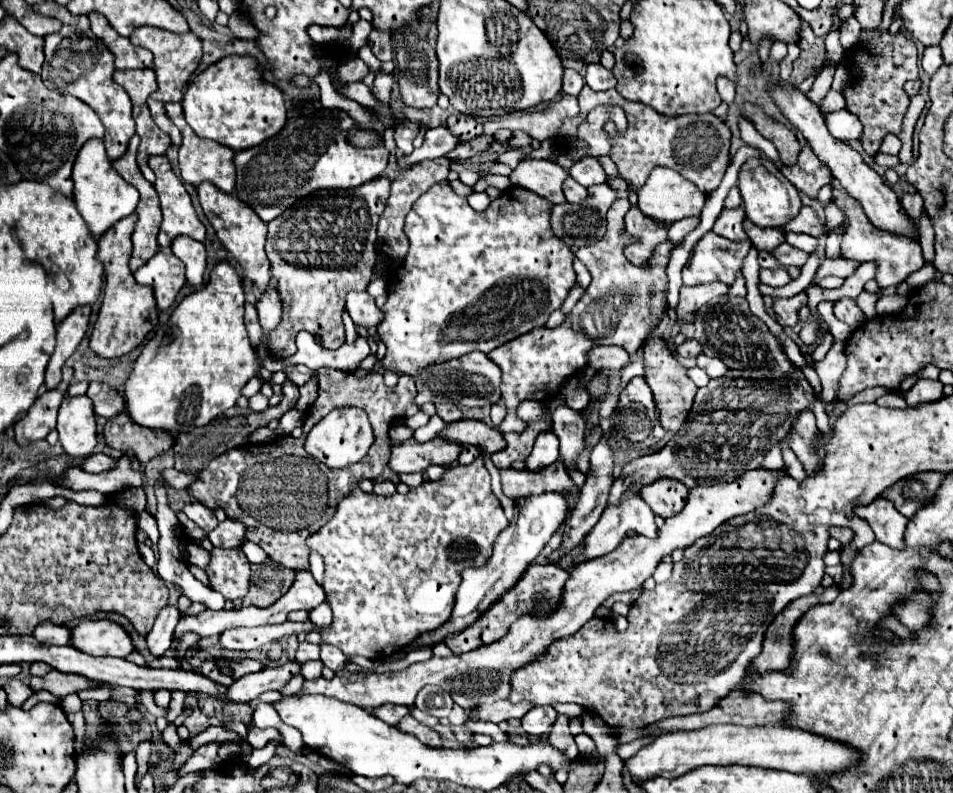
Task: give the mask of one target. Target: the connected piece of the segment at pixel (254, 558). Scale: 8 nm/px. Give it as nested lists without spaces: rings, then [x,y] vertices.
[[[245,542],[245,546],[241,546],[241,550],[247,554],[247,560],[251,564],[261,564],[261,562],[267,560],[267,554],[253,542]]]

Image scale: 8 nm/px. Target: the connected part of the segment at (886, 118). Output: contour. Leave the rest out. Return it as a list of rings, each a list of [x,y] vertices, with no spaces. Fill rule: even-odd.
[[[887,32],[871,42],[859,42],[853,46],[853,64],[848,68],[852,83],[845,92],[847,110],[857,114],[865,132],[861,136],[863,148],[867,154],[877,154],[881,140],[885,134],[893,132],[899,134],[901,120],[909,106],[909,96],[903,90],[907,80],[919,78],[919,64],[917,64],[917,48],[911,40],[897,34],[891,38]]]

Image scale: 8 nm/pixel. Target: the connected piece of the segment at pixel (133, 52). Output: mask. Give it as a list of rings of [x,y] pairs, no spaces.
[[[93,12],[89,14],[91,20],[91,30],[97,38],[103,40],[103,44],[113,50],[115,56],[115,70],[137,70],[137,68],[151,68],[153,64],[153,54],[145,48],[137,48],[129,42],[129,38],[117,36],[117,32],[109,26],[109,22]]]

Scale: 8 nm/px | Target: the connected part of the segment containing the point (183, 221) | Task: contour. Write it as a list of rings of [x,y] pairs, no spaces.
[[[165,156],[149,158],[149,168],[155,172],[155,190],[161,200],[163,224],[159,232],[159,246],[169,248],[177,236],[189,236],[193,240],[205,240],[205,226],[199,222],[191,198],[183,182],[173,174],[169,160]]]

